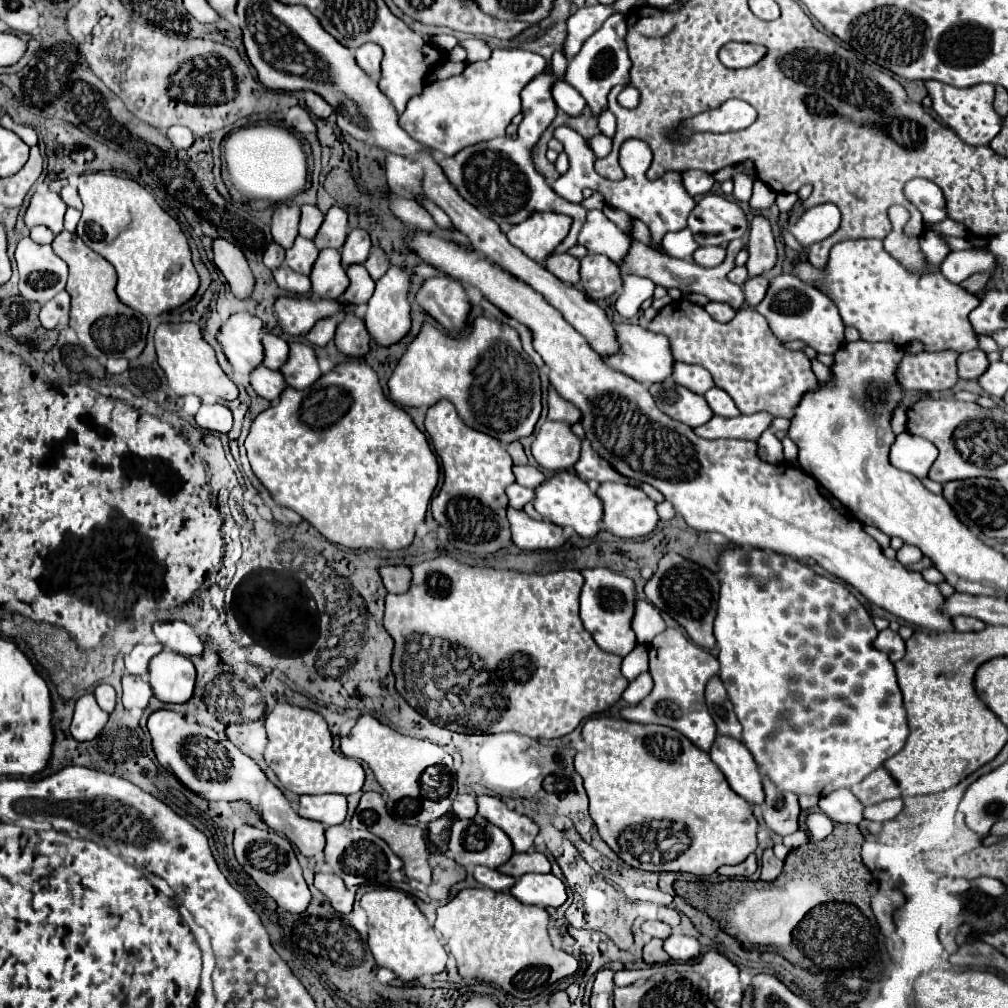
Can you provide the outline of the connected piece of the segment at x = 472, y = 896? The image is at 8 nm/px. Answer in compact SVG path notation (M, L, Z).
M467 888L437 908L435 928L443 934L463 978L495 982L515 998L533 998L547 984L577 970L577 960L571 954L553 948L547 922L545 908L523 904L505 892Z

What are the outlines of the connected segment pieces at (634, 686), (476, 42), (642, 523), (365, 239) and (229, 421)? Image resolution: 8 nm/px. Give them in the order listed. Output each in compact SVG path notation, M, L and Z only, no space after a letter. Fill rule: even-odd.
M645 672L635 678L633 682L629 682L627 690L623 692L623 700L627 700L627 704L635 706L635 702L641 702L643 696L647 696L651 692L651 686L654 686L654 683L651 682L651 675L649 672Z
M469 38L469 40L463 40L463 46L467 48L469 52L469 62L475 62L475 60L487 60L491 56L491 48L485 40L481 38Z
M603 482L597 496L603 502L603 528L619 538L647 536L659 520L655 502L637 486Z
M353 228L341 250L343 250L343 266L363 264L371 250L371 238L369 238L367 230Z
M203 404L195 414L195 422L205 430L227 434L233 426L233 416L231 410L223 404Z

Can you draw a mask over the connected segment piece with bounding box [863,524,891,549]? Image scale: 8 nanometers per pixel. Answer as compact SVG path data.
M863 524L863 530L869 534L869 536L873 536L876 542L880 545L882 549L885 549L890 546L891 538L887 536L887 534L883 534L879 528L875 528L875 526L867 526L867 524Z

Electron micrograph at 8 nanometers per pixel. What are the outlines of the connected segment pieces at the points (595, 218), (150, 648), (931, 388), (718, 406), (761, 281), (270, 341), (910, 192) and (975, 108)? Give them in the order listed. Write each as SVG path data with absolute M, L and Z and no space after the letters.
M589 210L579 232L579 244L583 244L589 252L607 254L613 262L621 264L631 240L601 210Z
M137 644L129 654L125 654L125 670L129 674L147 674L147 662L163 650L161 644Z
M955 350L941 352L921 352L921 354L905 354L897 378L903 390L919 390L919 392L941 392L949 390L957 384L957 356Z
M711 388L705 392L705 400L709 404L709 408L717 414L717 416L725 416L725 418L733 418L739 416L739 408L735 406L735 402L731 400L731 396L725 390L719 388Z
M755 276L755 278L749 278L743 286L743 292L745 292L745 300L751 304L751 306L757 306L765 294L767 294L767 288L769 288L769 280L765 276Z
M263 334L263 366L271 368L271 370L279 370L279 364L283 364L287 360L289 354L289 344L275 334Z
M911 180L905 186L905 194L911 202L915 202L925 222L933 224L947 218L945 196L937 184L927 180Z
M925 80L923 82L927 88L929 98L933 100L933 110L937 116L957 132L961 140L965 140L971 146L987 146L1001 130L1003 118L995 112L993 108L993 96L995 96L995 86L993 84L979 84L971 88L955 88L949 84L943 84L939 80Z

